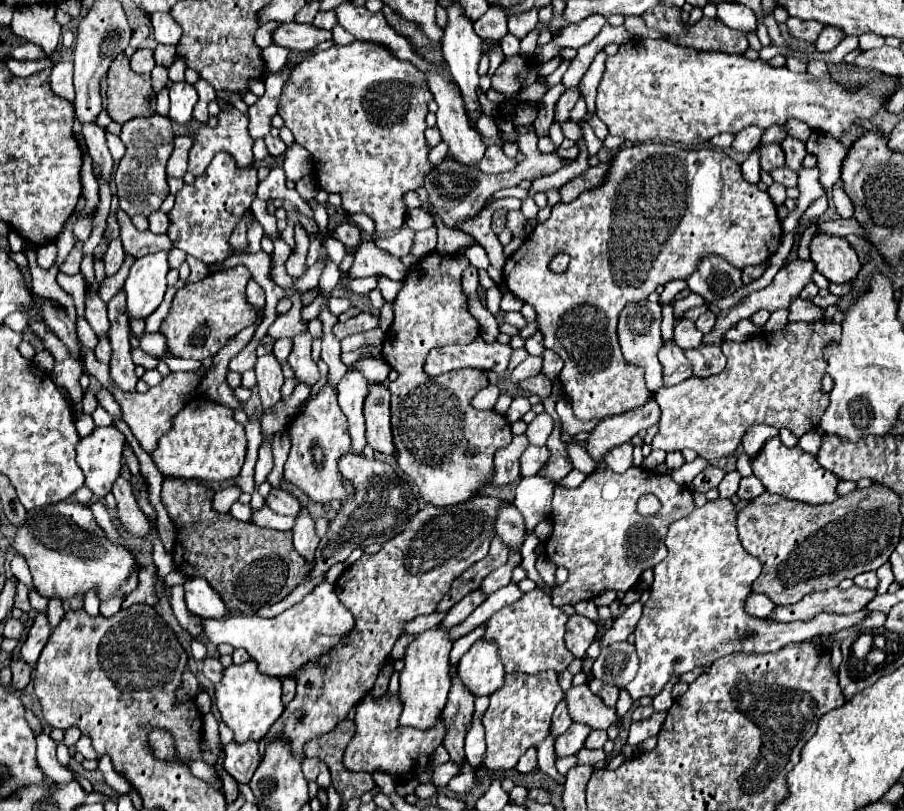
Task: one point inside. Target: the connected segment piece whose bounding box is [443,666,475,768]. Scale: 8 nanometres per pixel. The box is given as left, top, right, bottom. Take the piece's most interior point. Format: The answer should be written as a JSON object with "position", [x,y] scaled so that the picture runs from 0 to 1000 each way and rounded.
{"position":[508,872]}

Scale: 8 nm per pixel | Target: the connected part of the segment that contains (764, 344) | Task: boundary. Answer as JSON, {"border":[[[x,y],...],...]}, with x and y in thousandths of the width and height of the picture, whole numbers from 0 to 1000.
{"border":[[[875,397],[862,409],[824,422],[798,422],[798,432],[804,439],[800,459],[784,466],[764,464],[749,476],[725,483],[731,515],[720,552],[736,557],[764,552],[782,567],[793,567],[811,560],[822,535],[837,523],[857,525],[860,530],[871,528],[886,540],[906,523],[906,513],[917,501],[917,486],[908,483],[908,466],[915,451],[910,432],[928,422],[928,417],[930,400]]]}

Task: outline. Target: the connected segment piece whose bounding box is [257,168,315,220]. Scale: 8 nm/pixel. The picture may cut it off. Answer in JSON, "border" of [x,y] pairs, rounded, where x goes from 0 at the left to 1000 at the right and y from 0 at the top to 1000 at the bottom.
{"border":[[[312,207],[301,208],[298,217],[291,224],[287,224],[284,244],[289,247],[304,247],[304,244],[317,247],[317,249],[322,249],[333,261],[333,266],[337,266],[342,271],[348,271],[344,254],[331,242],[329,234],[320,234],[317,232],[316,222],[317,219]]]}

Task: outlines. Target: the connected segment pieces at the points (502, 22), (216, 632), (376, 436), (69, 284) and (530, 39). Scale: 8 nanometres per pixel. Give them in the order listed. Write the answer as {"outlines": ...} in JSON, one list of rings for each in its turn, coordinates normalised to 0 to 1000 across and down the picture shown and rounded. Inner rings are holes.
{"outlines":[[[[543,5],[543,10],[523,32],[534,49],[554,49],[561,42],[561,10],[554,5]]],[[[355,715],[329,747],[304,762],[289,762],[284,757],[264,757],[251,764],[222,762],[222,772],[231,792],[238,797],[256,794],[258,799],[271,799],[287,819],[289,829],[313,836],[324,834],[337,816],[351,814],[355,806],[364,804],[362,799],[368,799],[377,784],[390,774],[390,760],[382,747],[377,747],[371,723],[362,715]]],[[[410,473],[404,491],[404,523],[406,523],[406,545],[413,555],[424,560],[437,560],[433,543],[433,510],[430,510],[433,483],[426,473]]],[[[64,338],[63,348],[73,360],[80,365],[86,390],[93,391],[95,349],[92,338],[83,338],[80,340],[73,338]]],[[[593,37],[587,38],[579,49],[575,51],[575,67],[577,69],[588,69],[593,57],[596,41]]]]}

